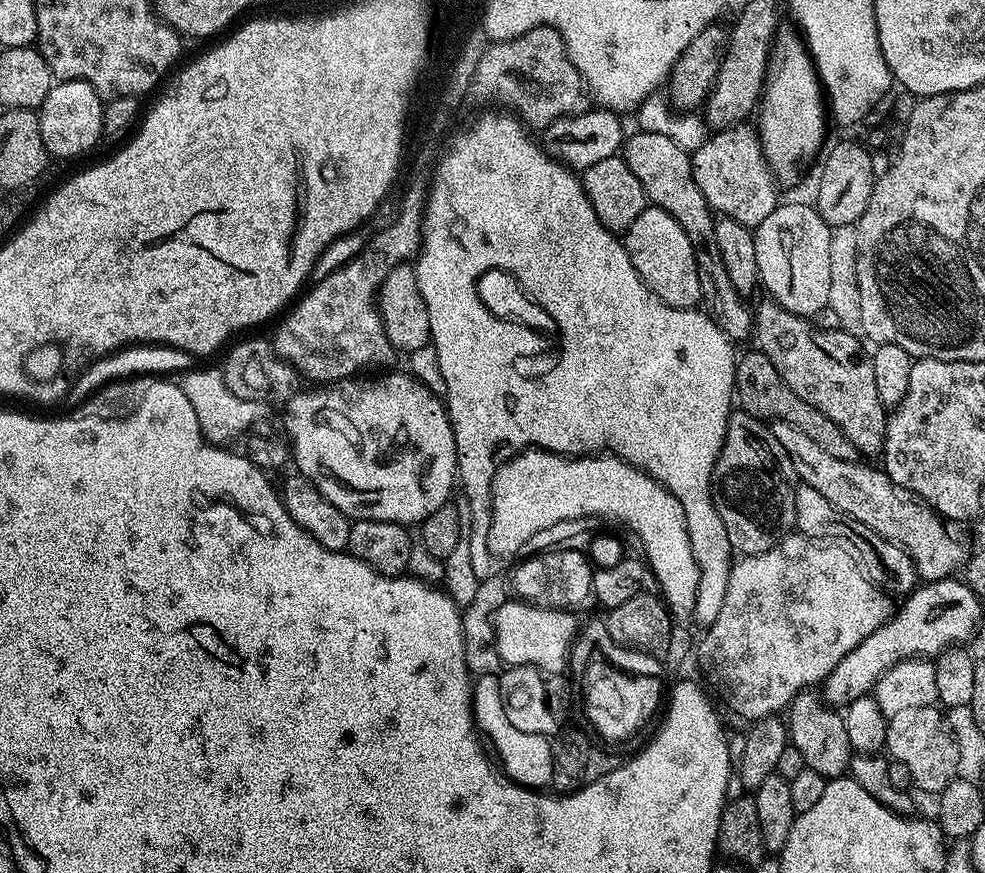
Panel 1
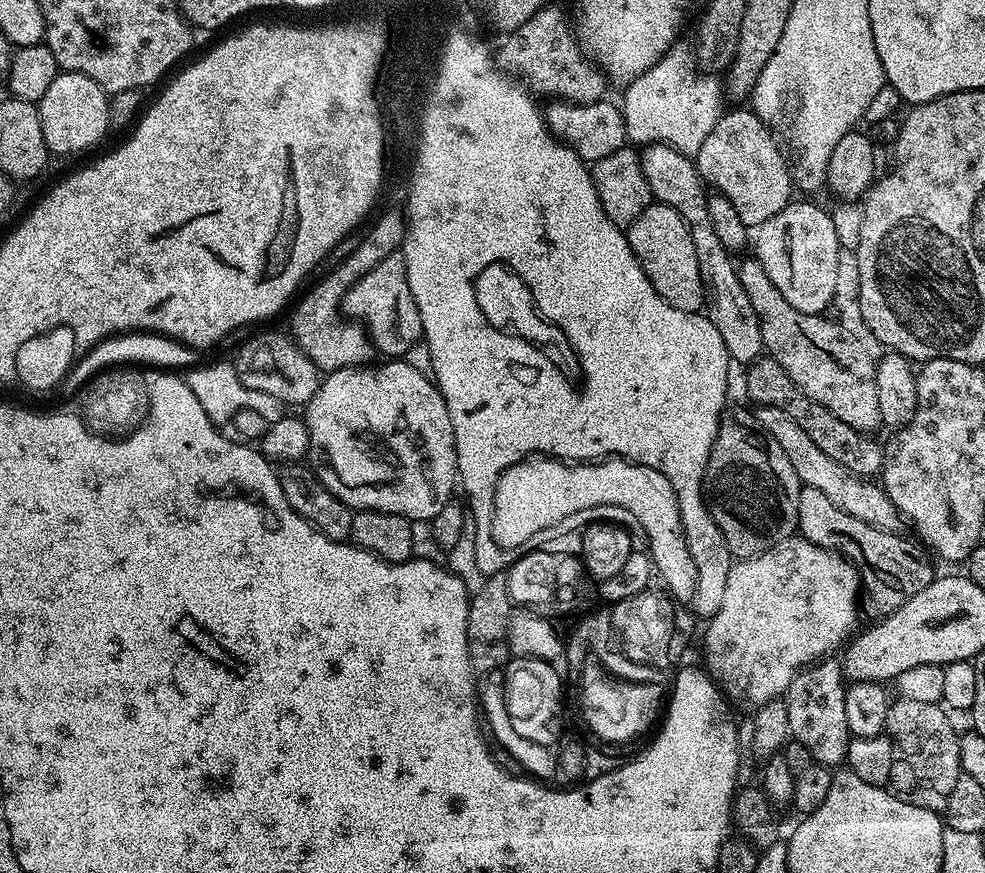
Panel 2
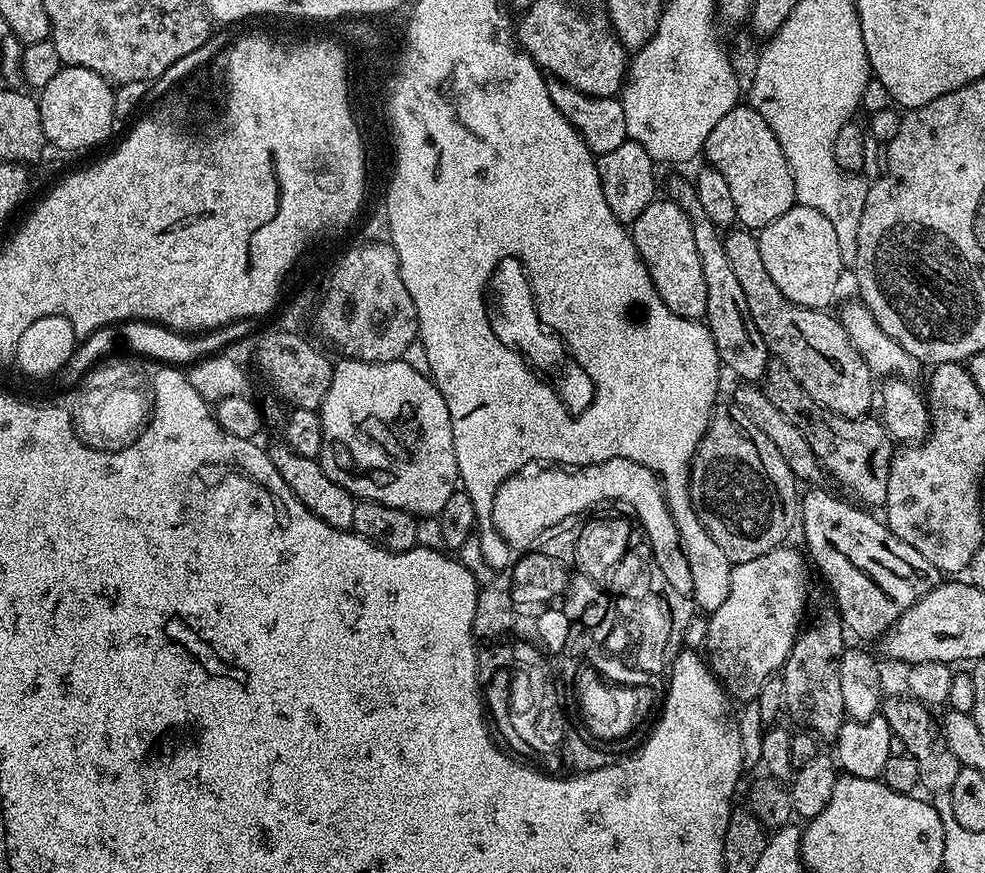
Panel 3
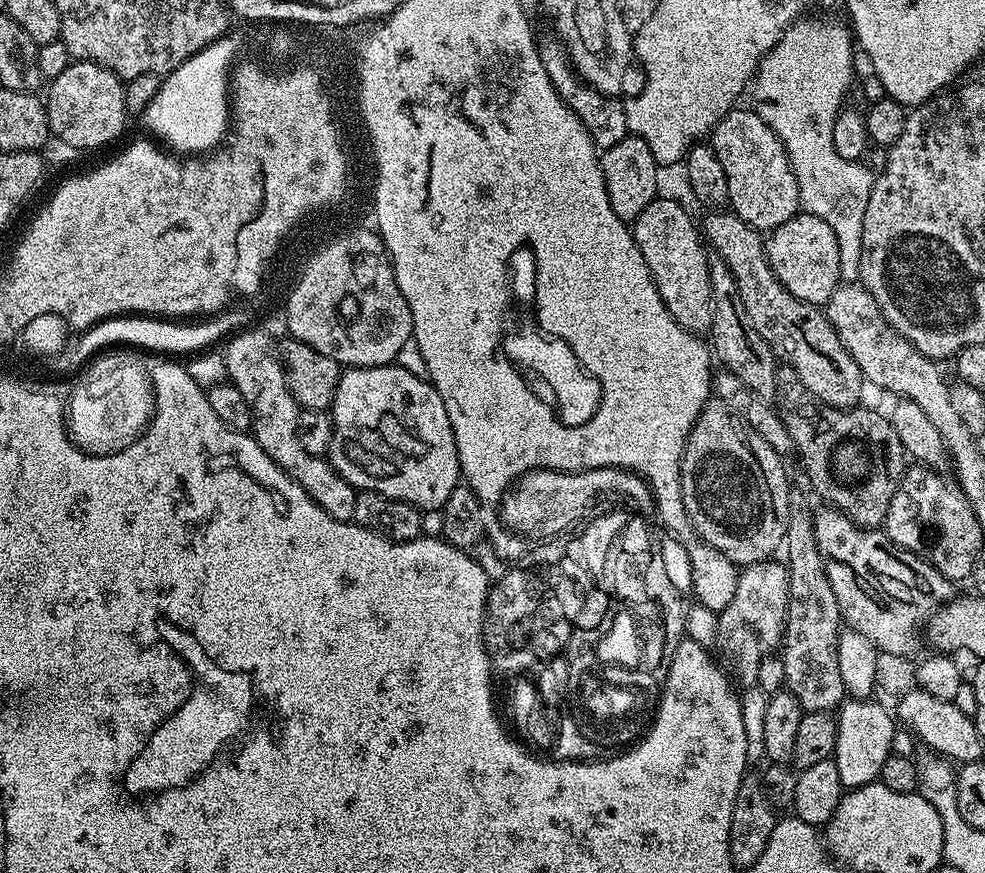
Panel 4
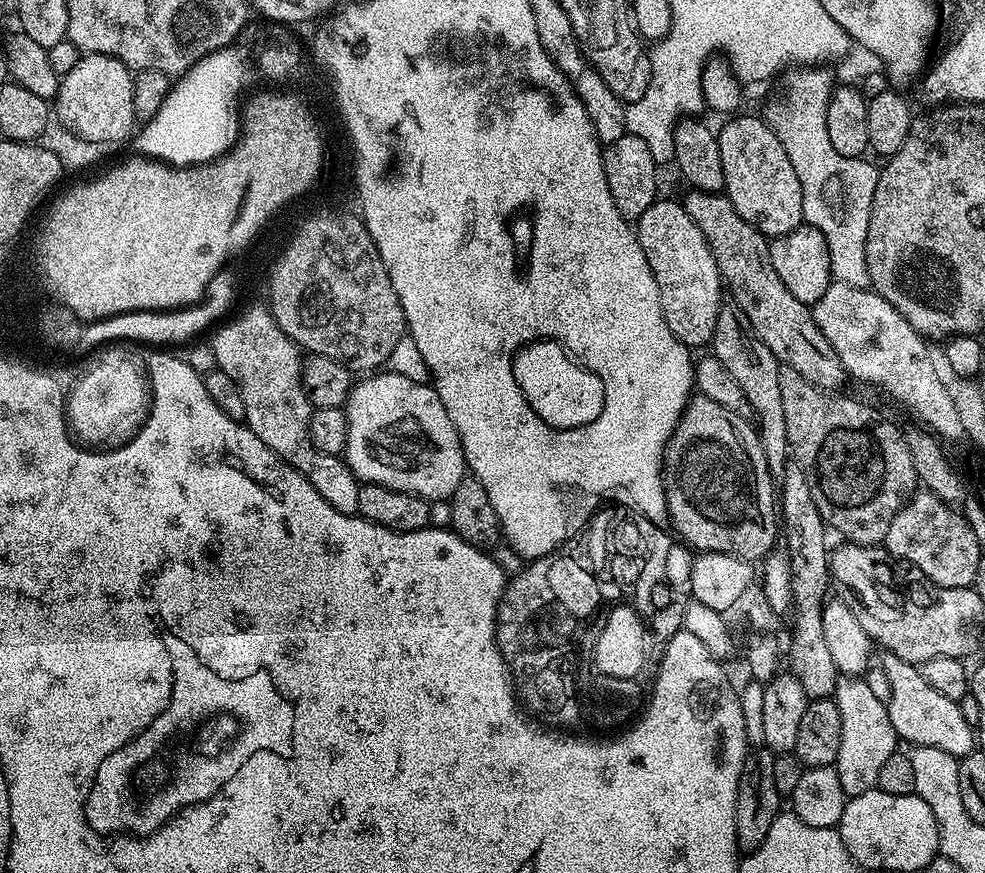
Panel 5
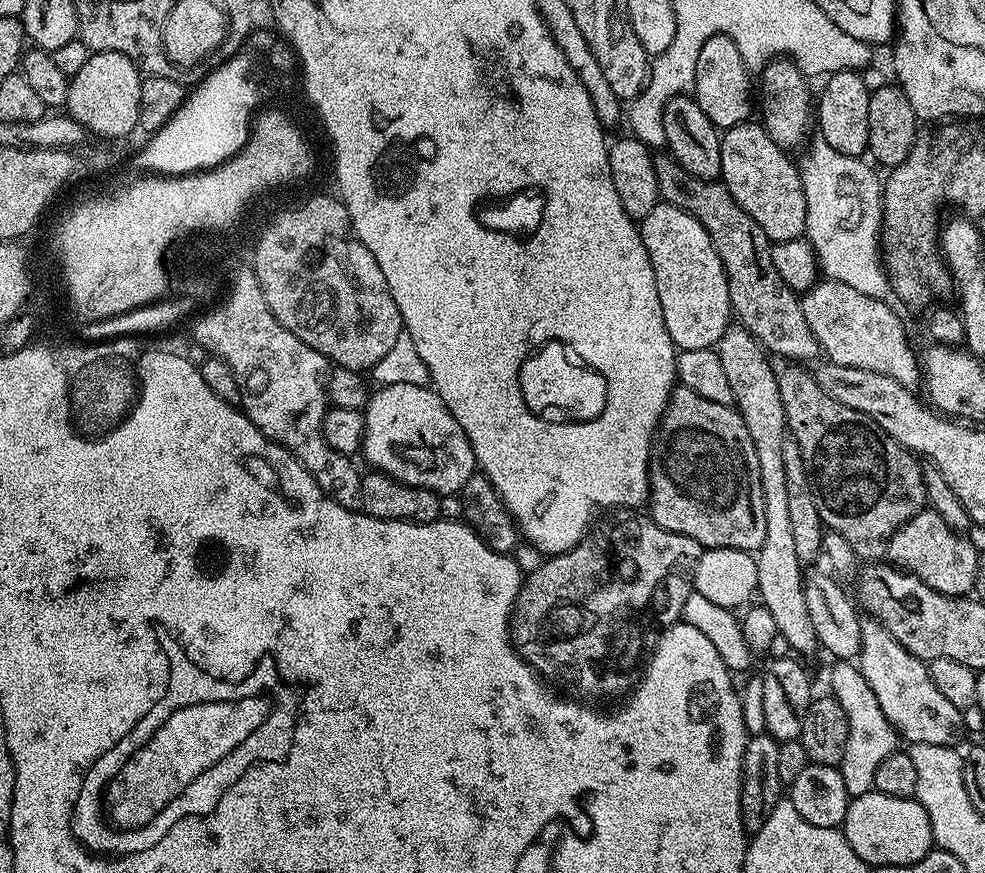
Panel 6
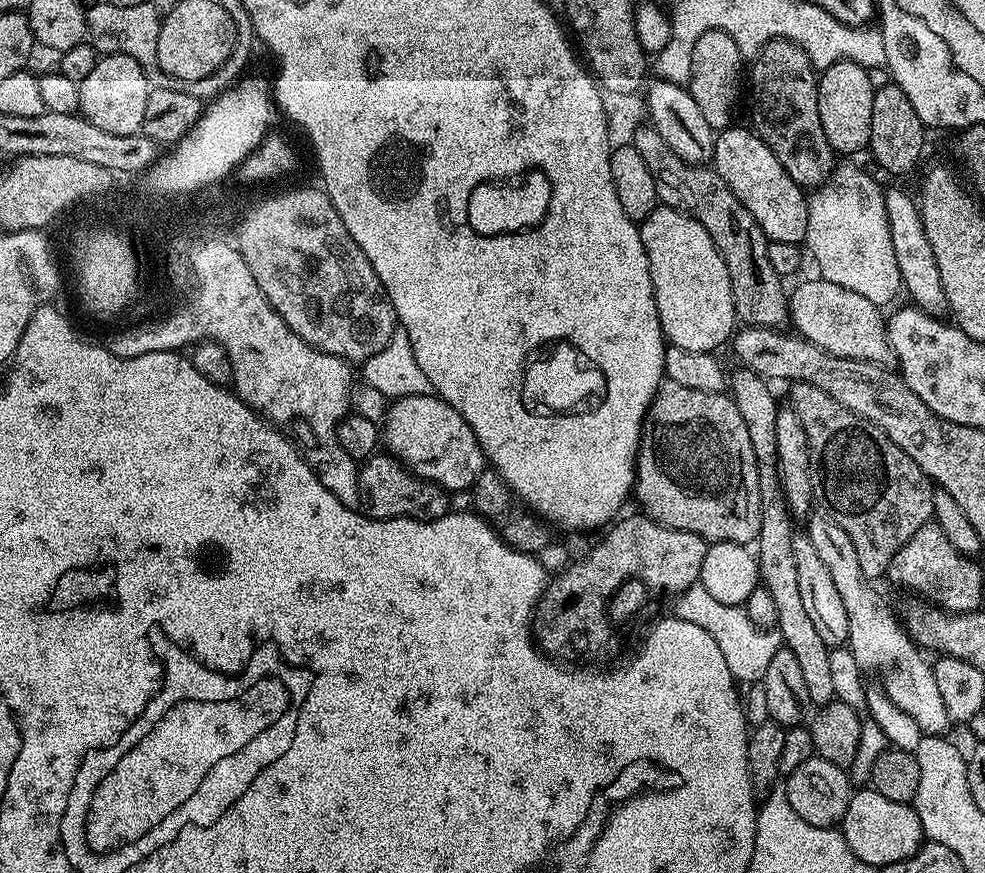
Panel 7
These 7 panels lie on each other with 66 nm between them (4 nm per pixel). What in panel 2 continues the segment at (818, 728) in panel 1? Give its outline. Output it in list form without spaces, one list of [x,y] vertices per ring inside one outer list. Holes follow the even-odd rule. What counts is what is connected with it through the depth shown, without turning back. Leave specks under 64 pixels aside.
[[[825,658],[796,673],[786,693],[790,714],[791,739],[810,750],[813,761],[832,770],[848,759],[850,733],[846,722],[846,677],[839,659]]]

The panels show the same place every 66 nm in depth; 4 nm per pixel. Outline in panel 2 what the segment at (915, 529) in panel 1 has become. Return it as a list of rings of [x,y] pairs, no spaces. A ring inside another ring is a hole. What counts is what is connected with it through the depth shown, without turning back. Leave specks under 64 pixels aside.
[[[762,404],[755,409],[754,415],[762,426],[762,430],[766,430],[766,434],[770,434],[770,438],[774,438],[774,442],[778,442],[778,446],[782,446],[782,454],[786,454],[786,458],[790,458],[790,466],[794,466],[794,474],[798,474],[803,487],[813,488],[826,494],[826,498],[830,498],[830,502],[834,502],[834,506],[838,506],[838,510],[846,510],[846,514],[850,514],[870,526],[887,532],[897,531],[896,507],[890,502],[890,498],[884,493],[883,487],[879,483],[863,476],[855,476],[853,472],[846,470],[846,466],[834,462],[830,458],[830,454],[822,454],[822,450],[818,450],[818,446],[814,446],[814,441],[808,437],[806,430],[802,430],[802,426],[798,426],[798,422],[794,422],[794,418],[782,414],[782,410]]]

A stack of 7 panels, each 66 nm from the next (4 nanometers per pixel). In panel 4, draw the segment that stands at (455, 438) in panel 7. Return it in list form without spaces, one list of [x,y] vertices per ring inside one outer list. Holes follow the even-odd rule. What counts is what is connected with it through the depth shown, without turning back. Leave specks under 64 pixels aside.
[[[396,363],[377,368],[344,368],[332,399],[330,415],[334,434],[326,459],[353,488],[361,492],[377,492],[421,510],[440,510],[446,498],[450,498],[450,490],[461,483],[458,446],[454,442],[454,430],[438,390],[428,380],[409,374]]]

